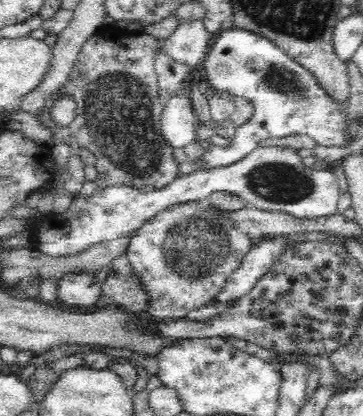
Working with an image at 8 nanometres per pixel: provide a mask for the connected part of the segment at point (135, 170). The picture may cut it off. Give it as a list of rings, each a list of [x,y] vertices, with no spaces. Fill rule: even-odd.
[[[112,23],[104,25],[82,46],[67,82],[47,96],[43,113],[37,117],[53,133],[55,144],[67,142],[73,148],[86,149],[95,155],[98,174],[95,183],[101,189],[125,185],[138,189],[148,186],[161,190],[179,178],[179,163],[175,161],[174,150],[165,141],[160,128],[164,106],[160,99],[161,88],[158,86],[158,75],[153,63],[153,53],[159,45],[163,45],[163,41],[145,33],[130,33],[114,27]],[[64,97],[73,100],[77,105],[76,117],[69,124],[59,125],[53,120],[51,112],[53,106]]]

